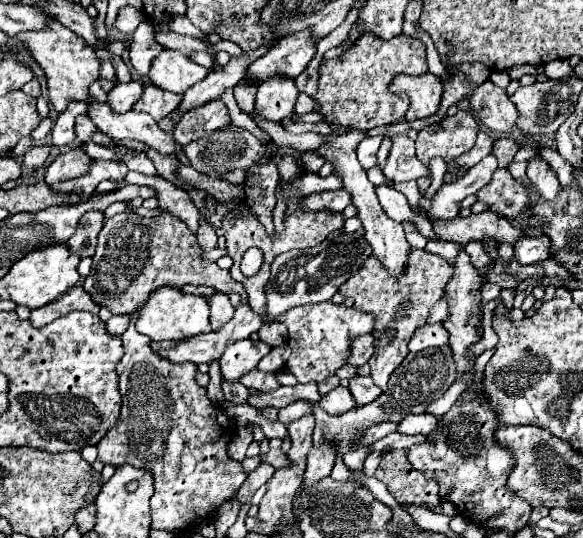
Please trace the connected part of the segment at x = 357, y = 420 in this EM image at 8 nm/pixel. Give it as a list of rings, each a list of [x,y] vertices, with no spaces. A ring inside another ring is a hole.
[[[450,346],[428,348],[420,354],[410,352],[402,360],[402,364],[396,368],[396,372],[392,374],[392,378],[388,382],[388,392],[380,394],[374,402],[364,404],[364,406],[356,406],[342,416],[330,416],[316,402],[312,402],[310,408],[316,418],[312,442],[314,442],[314,446],[318,446],[320,442],[324,442],[324,438],[356,438],[356,432],[364,430],[364,426],[372,426],[372,424],[380,424],[380,422],[396,422],[398,424],[408,414],[422,414],[424,406],[428,406],[428,402],[444,396],[444,392],[452,386],[454,378],[456,378],[456,364],[454,364]]]

